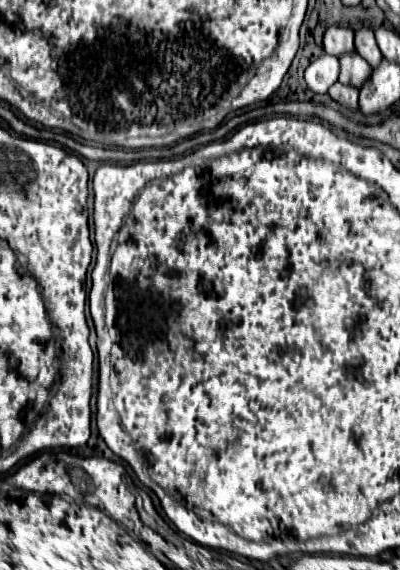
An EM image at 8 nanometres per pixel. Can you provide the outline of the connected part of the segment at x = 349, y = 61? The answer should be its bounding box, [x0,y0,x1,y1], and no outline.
[339,54,371,88]

